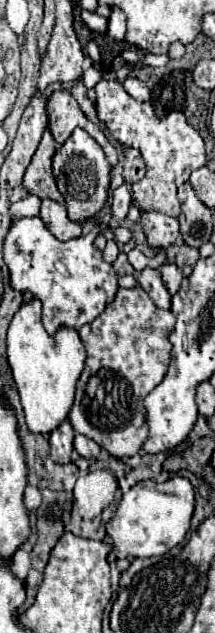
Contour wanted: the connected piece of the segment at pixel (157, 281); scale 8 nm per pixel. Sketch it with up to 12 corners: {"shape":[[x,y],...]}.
{"shape":[[152,268],[142,270],[138,282],[158,308],[170,310],[170,294]]}

